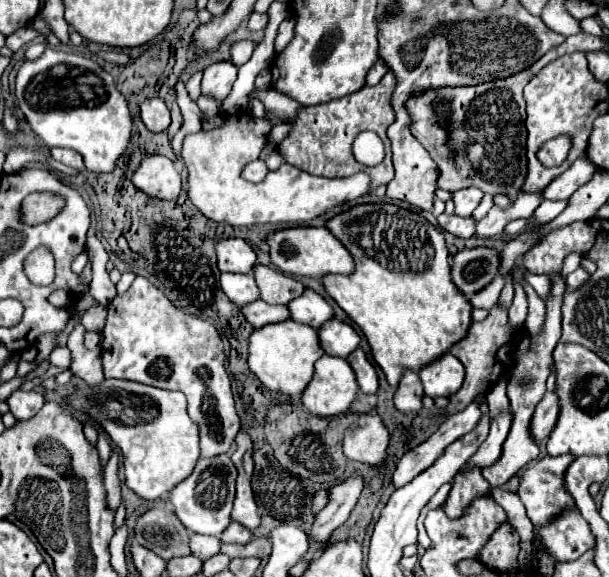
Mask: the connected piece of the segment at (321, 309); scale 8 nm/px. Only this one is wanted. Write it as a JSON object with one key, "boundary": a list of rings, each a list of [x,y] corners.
{"boundary":[[[309,289],[299,299],[293,299],[287,307],[291,311],[293,321],[311,325],[315,329],[319,329],[323,323],[333,319],[331,305],[319,293],[309,291]]]}

